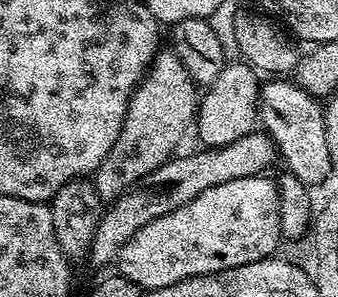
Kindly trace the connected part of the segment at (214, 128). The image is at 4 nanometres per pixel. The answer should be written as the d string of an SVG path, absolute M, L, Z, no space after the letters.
M245 61L227 62L217 72L210 92L201 98L199 112L196 116L197 126L202 126L202 135L206 138L205 146L223 147L240 141L249 131L255 130L260 123L260 82L253 67Z

